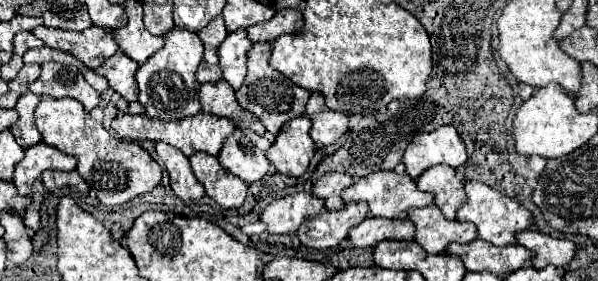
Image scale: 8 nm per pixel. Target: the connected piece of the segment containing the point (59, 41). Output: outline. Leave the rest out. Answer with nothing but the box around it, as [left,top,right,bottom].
[32,26,118,70]

